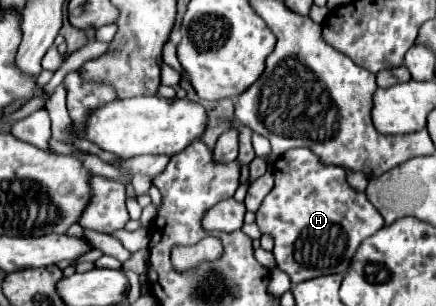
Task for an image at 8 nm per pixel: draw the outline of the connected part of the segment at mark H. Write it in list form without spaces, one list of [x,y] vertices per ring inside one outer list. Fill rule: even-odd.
[[[292,148],[284,152],[272,164],[272,172],[274,188],[256,212],[256,222],[260,226],[260,232],[268,232],[274,238],[272,252],[276,256],[278,268],[282,268],[294,284],[324,274],[344,274],[362,240],[376,234],[384,226],[380,212],[366,200],[364,192],[350,188],[350,184],[346,182],[346,172],[342,168],[324,164],[314,152],[310,152],[310,148]]]

